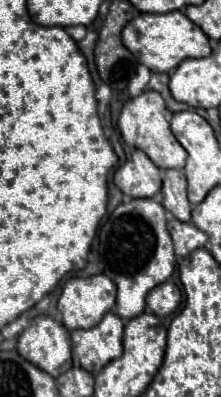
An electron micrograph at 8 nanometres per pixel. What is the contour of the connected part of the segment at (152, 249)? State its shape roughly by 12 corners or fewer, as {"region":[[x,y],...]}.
{"region":[[121,203],[101,229],[113,313],[133,319],[175,271],[165,209]]}

